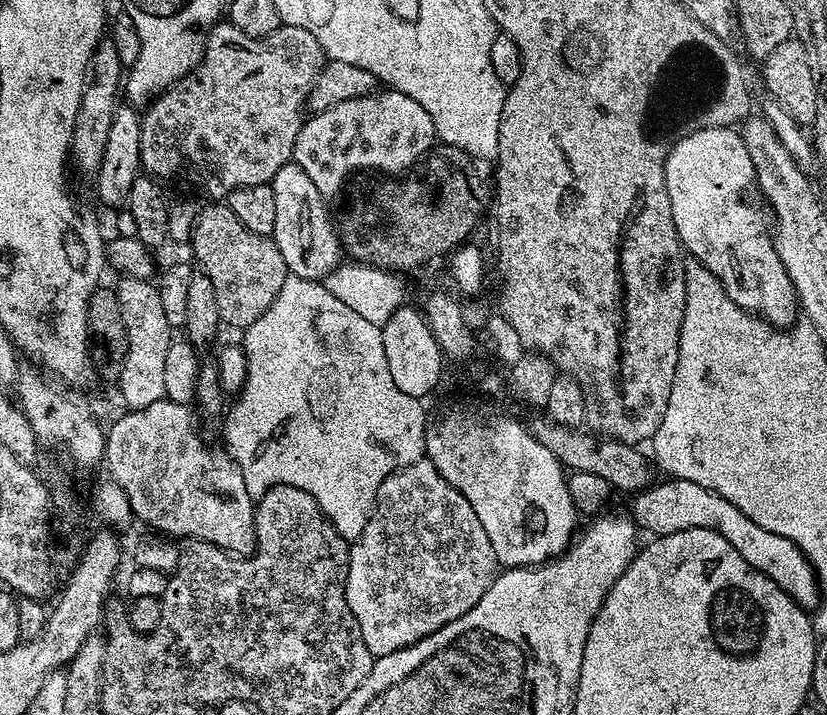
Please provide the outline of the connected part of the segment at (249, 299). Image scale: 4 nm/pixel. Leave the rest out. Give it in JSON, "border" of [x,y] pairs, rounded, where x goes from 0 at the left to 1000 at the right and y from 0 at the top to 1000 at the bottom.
{"border":[[[252,283],[252,287],[243,290],[237,298],[237,315],[232,317],[232,334],[230,337],[232,352],[237,357],[236,368],[239,375],[254,389],[259,400],[259,413],[262,418],[264,439],[272,455],[281,459],[299,462],[336,417],[336,406],[341,406],[341,394],[351,385],[346,366],[341,361],[341,350],[329,337],[328,330],[307,327],[307,322],[297,322],[283,294],[278,294],[274,284]]]}

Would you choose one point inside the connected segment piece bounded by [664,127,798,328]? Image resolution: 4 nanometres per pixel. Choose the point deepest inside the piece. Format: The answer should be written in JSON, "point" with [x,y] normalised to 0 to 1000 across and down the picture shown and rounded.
{"point":[855,241]}

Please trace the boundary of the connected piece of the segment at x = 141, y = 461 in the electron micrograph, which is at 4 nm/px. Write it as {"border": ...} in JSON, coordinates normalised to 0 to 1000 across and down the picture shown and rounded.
{"border":[[[200,557],[175,571],[151,575],[151,582],[143,583],[135,600],[132,597],[128,604],[126,643],[137,660],[132,662],[155,690],[161,723],[180,733],[184,737],[180,740],[208,752],[227,750],[222,752],[247,755],[287,780],[302,778],[310,769],[307,695],[297,685],[297,674],[293,674],[293,657],[288,657],[278,634],[270,625],[255,627],[247,621],[237,600],[238,583],[229,571],[213,559]]]}

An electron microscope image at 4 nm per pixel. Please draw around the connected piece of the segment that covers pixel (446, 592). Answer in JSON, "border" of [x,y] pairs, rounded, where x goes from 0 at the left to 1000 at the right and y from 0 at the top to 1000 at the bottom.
{"border":[[[514,641],[473,660],[457,680],[455,706],[443,741],[424,757],[421,769],[418,842],[428,864],[433,864],[433,881],[438,881],[438,894],[453,920],[493,906],[573,853],[578,836],[588,831],[601,804],[597,764],[593,764],[578,719],[573,719],[573,708],[530,663],[525,646]]]}

